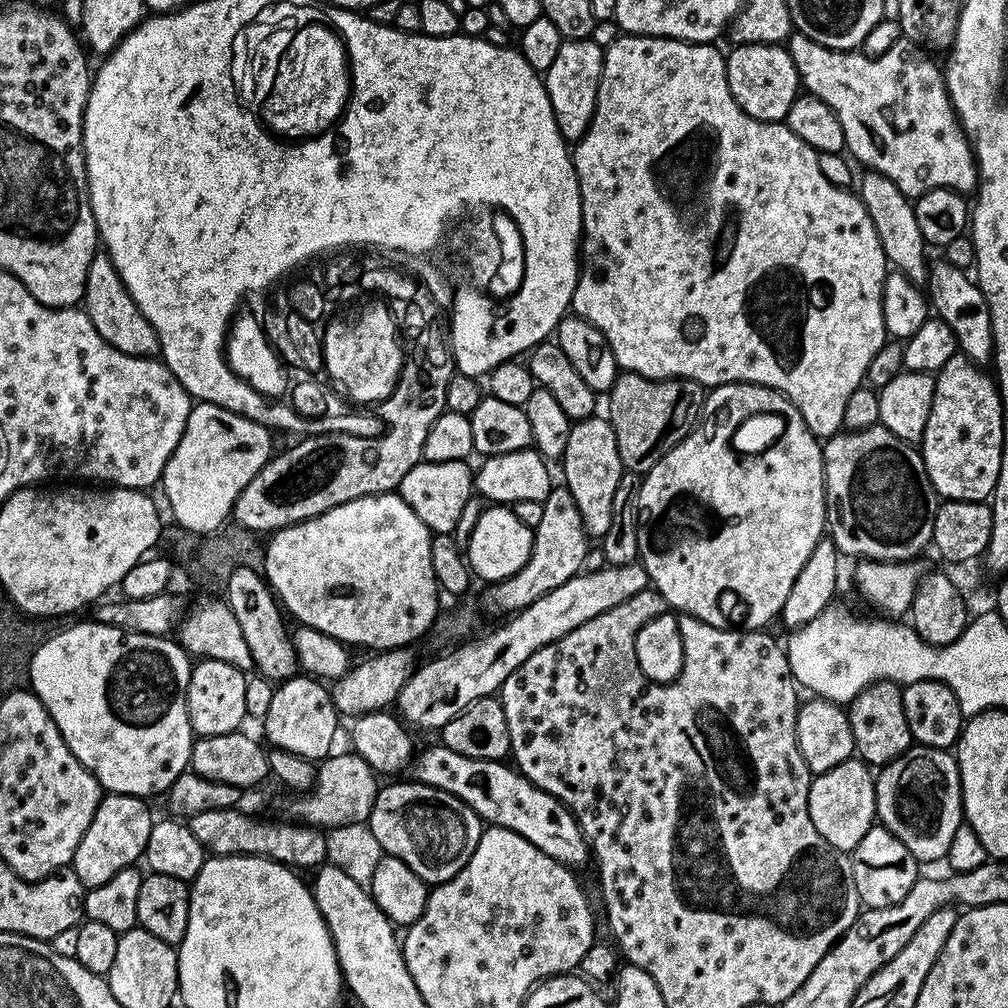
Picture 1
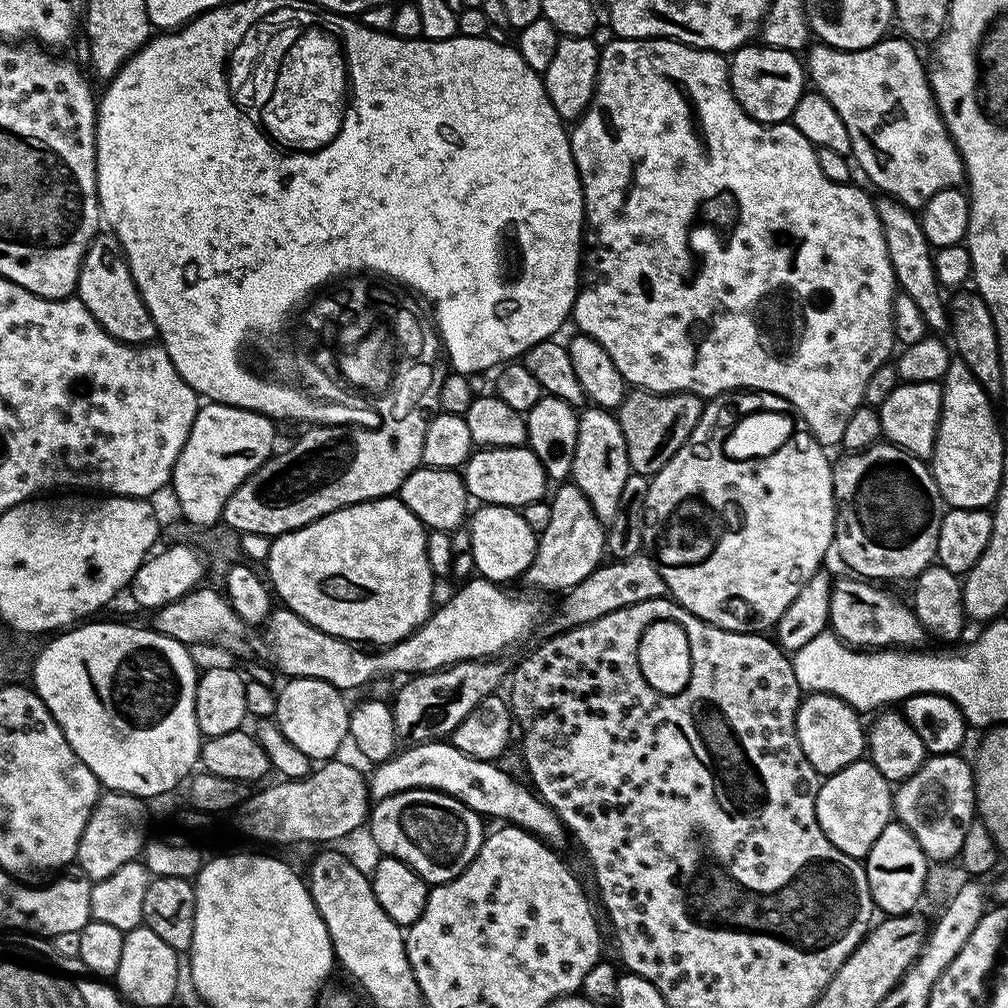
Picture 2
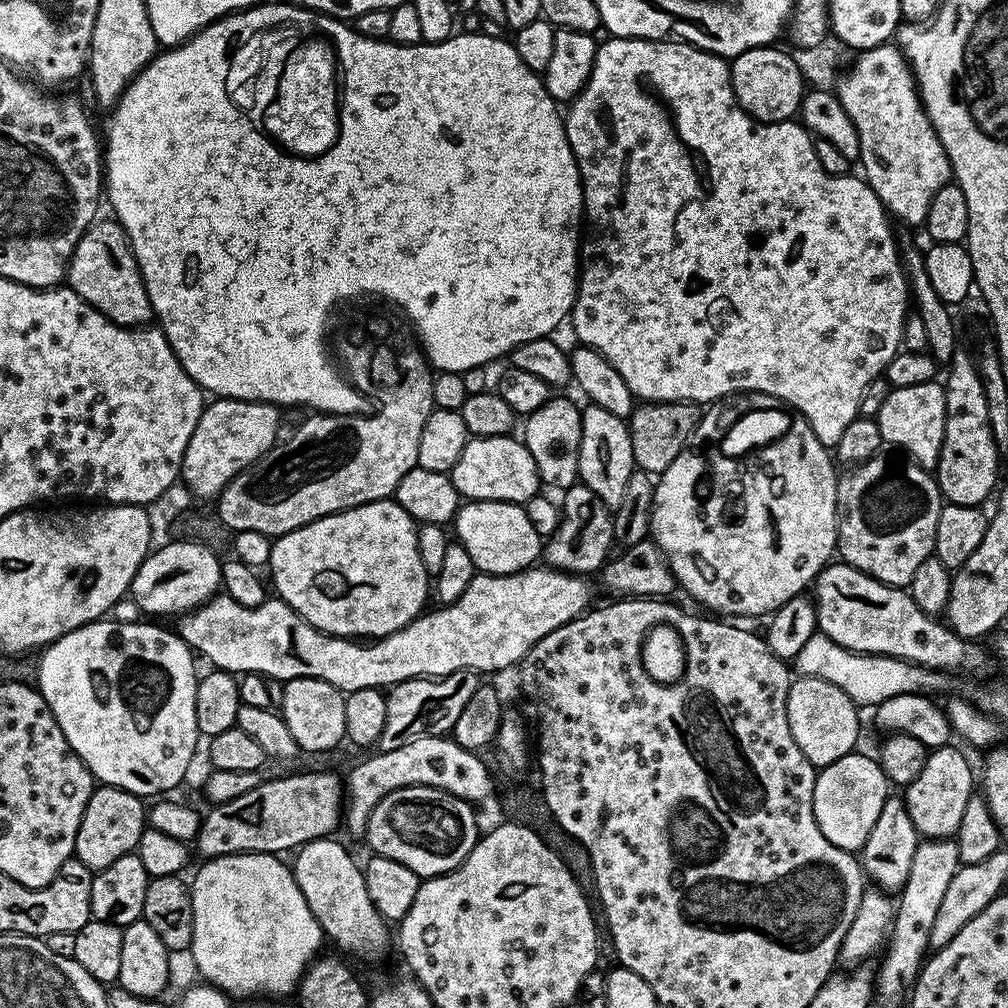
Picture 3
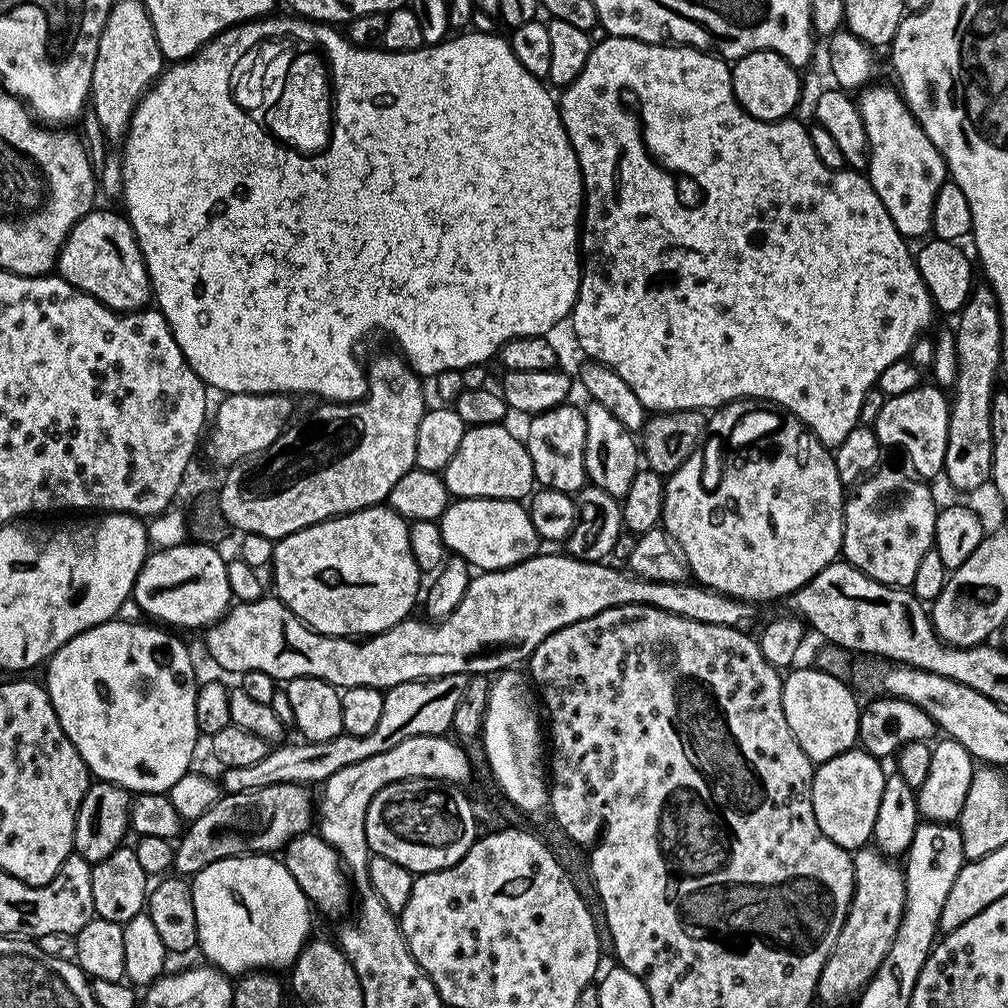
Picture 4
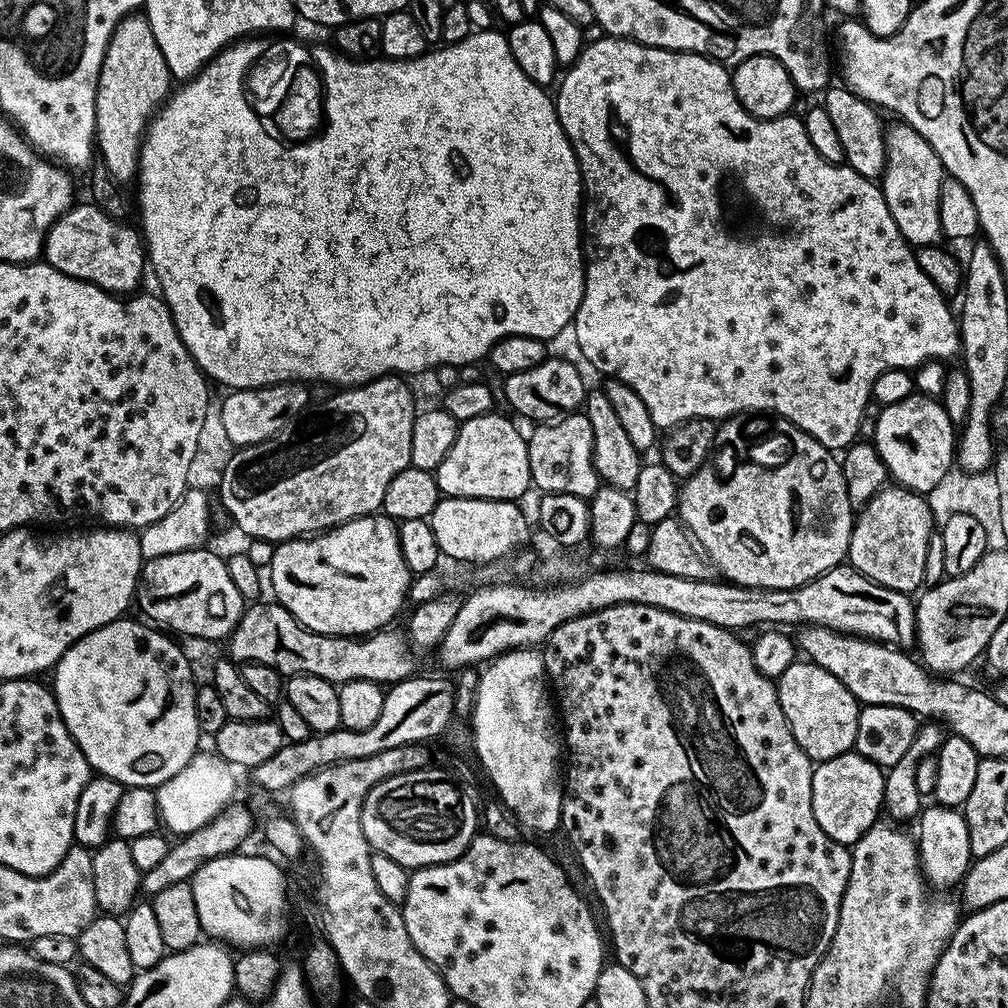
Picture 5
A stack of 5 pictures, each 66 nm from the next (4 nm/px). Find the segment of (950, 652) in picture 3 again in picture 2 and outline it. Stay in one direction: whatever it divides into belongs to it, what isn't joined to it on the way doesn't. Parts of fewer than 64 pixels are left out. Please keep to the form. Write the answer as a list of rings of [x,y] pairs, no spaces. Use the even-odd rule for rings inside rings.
[[[848,578],[852,580],[837,579],[832,586],[830,594],[830,621],[831,631],[835,632],[845,644],[855,646],[861,650],[879,650],[889,646],[903,646],[905,649],[912,650],[926,639],[924,628],[918,622],[915,612],[907,603],[895,600],[888,592],[883,592],[883,587],[869,582],[863,578]]]

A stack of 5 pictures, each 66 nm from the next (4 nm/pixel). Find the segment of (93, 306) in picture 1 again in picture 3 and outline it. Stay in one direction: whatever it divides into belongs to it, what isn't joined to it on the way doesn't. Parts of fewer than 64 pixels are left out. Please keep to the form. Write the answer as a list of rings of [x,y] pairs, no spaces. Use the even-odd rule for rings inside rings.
[[[115,218],[97,219],[86,230],[86,234],[82,234],[68,263],[66,284],[86,303],[94,306],[98,314],[110,318],[110,322],[118,326],[134,329],[153,323],[152,303],[146,294],[136,255],[132,253],[132,243],[129,242],[124,227]]]

